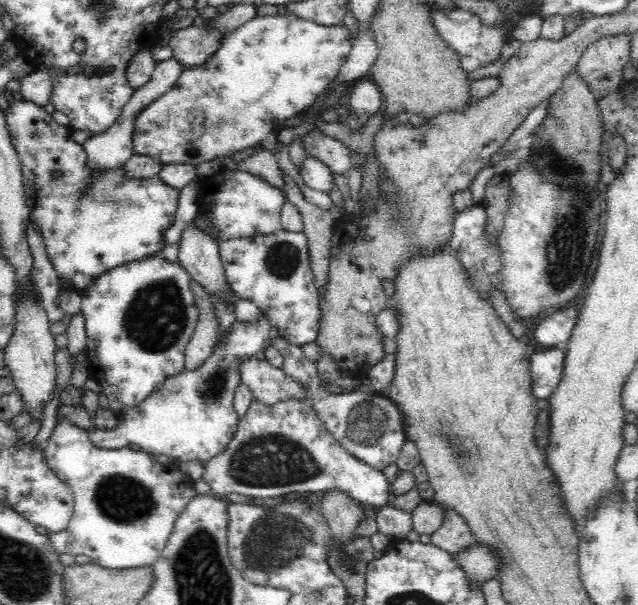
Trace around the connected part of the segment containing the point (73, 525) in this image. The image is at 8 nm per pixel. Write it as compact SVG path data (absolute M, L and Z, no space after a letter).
M60 418L44 448L44 459L48 467L70 488L75 503L69 525L62 532L49 533L49 542L60 555L72 554L77 557L84 554L92 559L91 563L106 569L152 567L168 542L178 514L197 496L194 484L184 473L176 470L176 466L158 464L152 455L144 451L98 448L92 443L90 433L82 431L82 428L70 423L67 418Z

